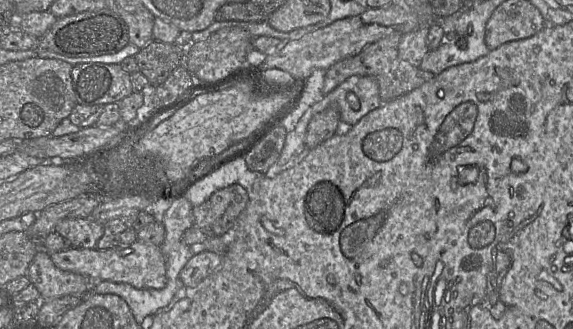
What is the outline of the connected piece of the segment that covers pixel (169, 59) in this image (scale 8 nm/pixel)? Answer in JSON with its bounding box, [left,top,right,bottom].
[134,40,184,85]

